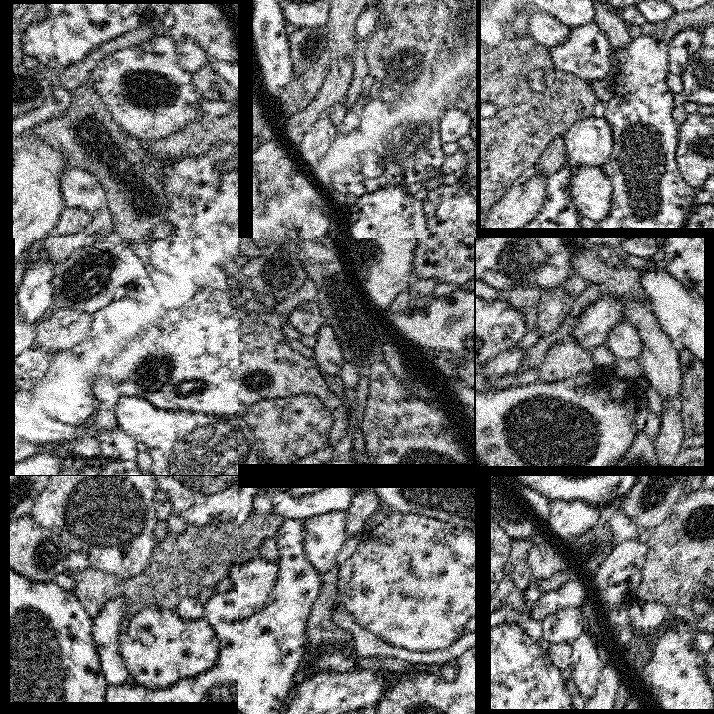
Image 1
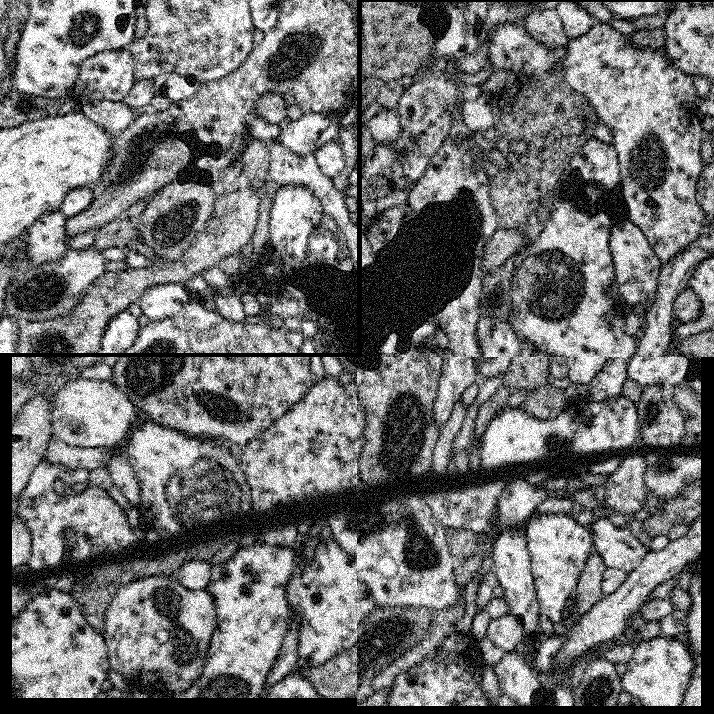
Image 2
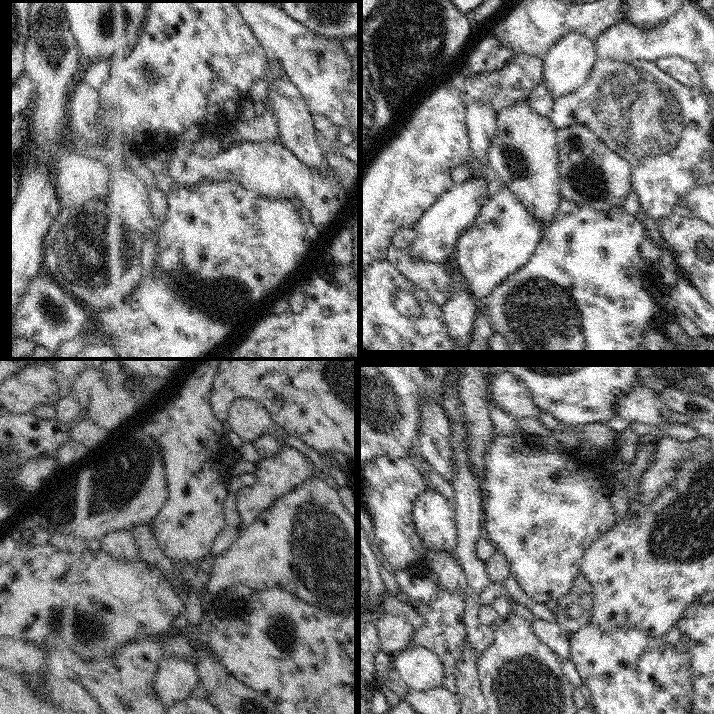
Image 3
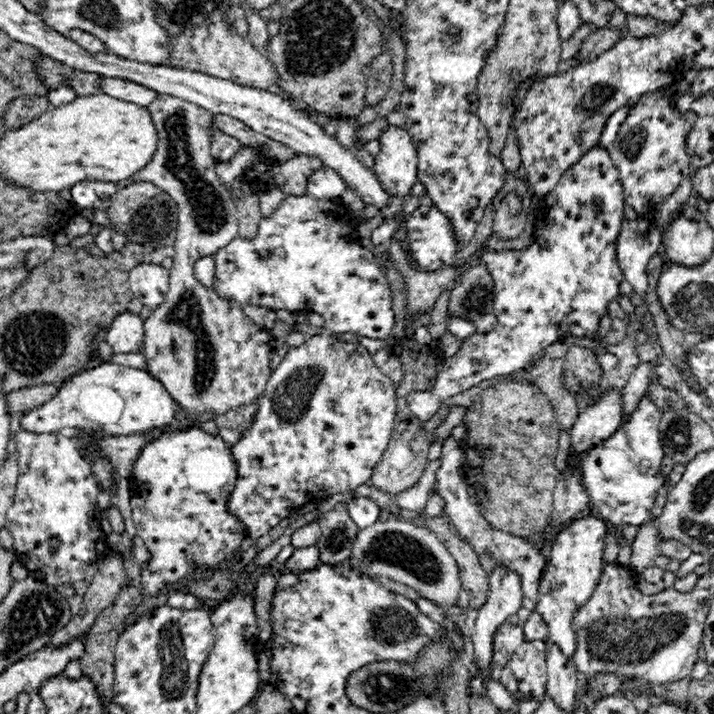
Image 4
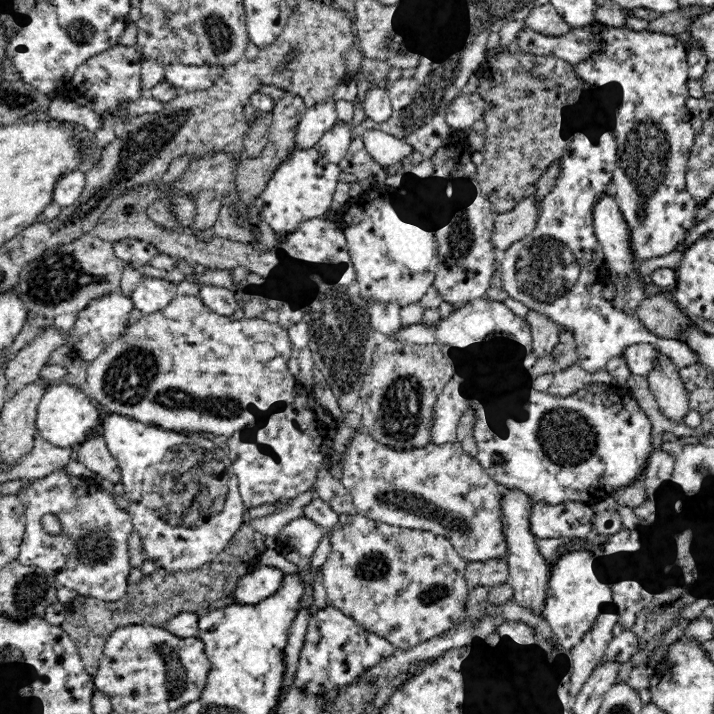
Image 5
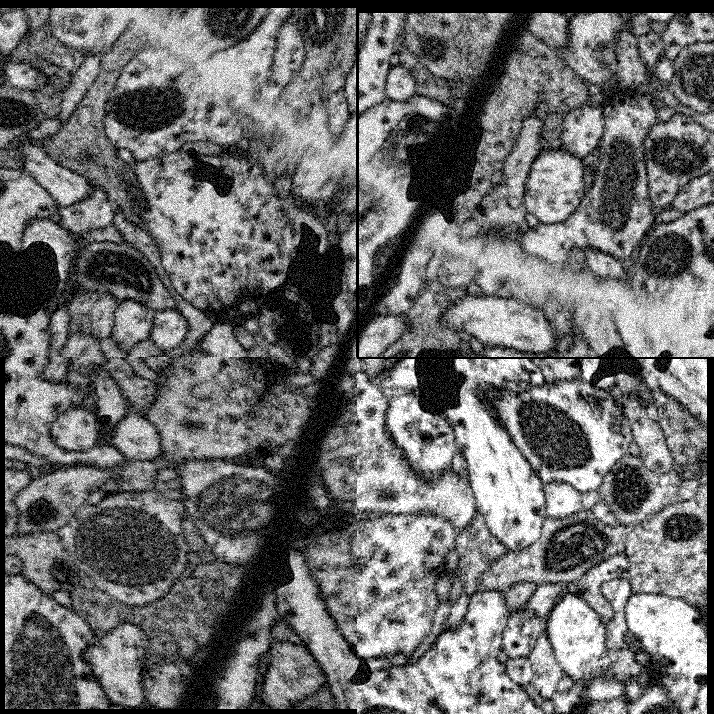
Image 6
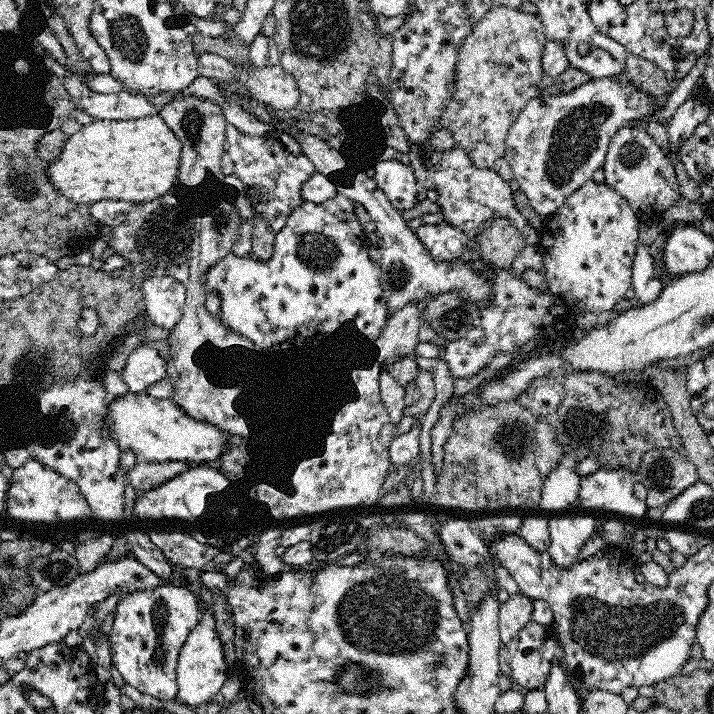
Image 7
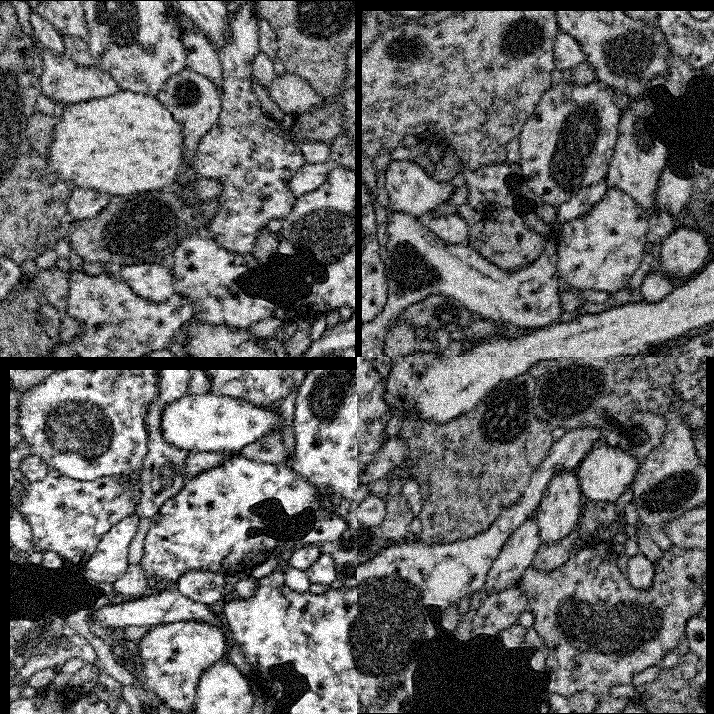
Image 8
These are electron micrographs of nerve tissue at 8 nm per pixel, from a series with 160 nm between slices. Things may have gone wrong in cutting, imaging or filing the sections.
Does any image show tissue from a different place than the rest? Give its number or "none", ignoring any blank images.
3

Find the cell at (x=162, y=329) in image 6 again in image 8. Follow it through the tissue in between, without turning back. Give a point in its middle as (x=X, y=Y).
(x=155, y=283)

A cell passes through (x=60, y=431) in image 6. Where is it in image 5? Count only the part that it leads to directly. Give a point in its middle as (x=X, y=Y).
(x=66, y=416)

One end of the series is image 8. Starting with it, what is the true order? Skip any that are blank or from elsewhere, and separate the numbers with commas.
8, 7, 4, 2, 5, 1, 6

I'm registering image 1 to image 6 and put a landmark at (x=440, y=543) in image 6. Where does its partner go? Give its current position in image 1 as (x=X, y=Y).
(x=495, y=531)

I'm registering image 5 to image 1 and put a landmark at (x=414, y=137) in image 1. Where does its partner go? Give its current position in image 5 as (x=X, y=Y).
(x=413, y=123)

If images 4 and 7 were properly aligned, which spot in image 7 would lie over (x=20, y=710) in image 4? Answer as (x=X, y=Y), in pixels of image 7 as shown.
(x=23, y=666)

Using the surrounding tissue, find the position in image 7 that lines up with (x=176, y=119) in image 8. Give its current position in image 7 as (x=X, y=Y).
(x=189, y=131)

